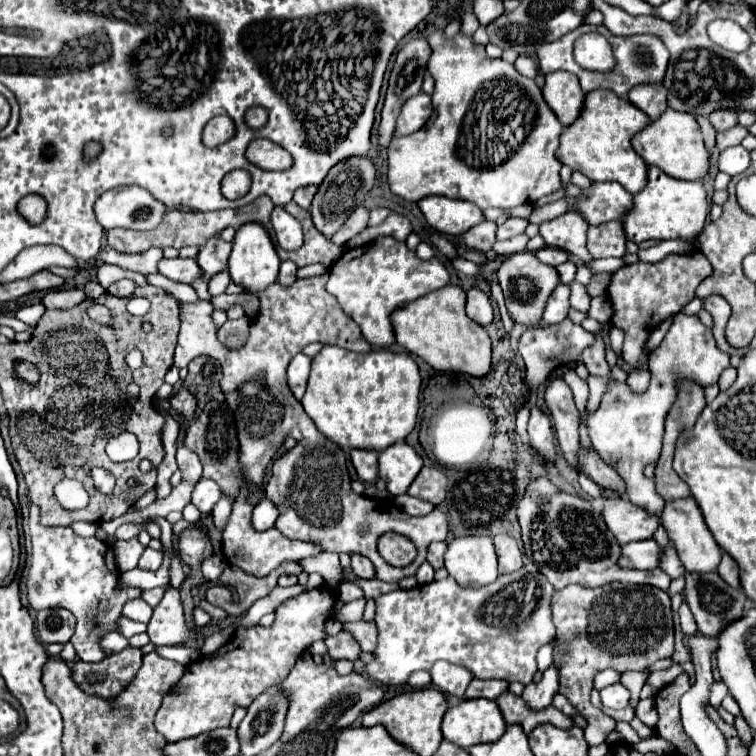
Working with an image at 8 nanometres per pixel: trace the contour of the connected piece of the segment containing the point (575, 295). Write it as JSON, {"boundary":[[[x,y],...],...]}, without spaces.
{"boundary":[[[572,280],[568,284],[568,288],[570,288],[570,304],[572,304],[572,308],[576,308],[580,312],[586,312],[590,308],[590,296],[588,296],[586,288],[576,280]]]}

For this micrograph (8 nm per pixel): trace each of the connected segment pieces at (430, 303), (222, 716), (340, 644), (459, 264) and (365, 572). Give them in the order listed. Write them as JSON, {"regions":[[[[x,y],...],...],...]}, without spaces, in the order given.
{"regions":[[[[444,286],[442,290],[430,292],[414,302],[408,302],[394,310],[392,324],[396,332],[396,342],[420,356],[432,368],[442,372],[460,372],[470,376],[486,376],[490,372],[492,350],[488,332],[472,322],[464,312],[466,292],[460,286]]],[[[328,588],[308,590],[296,598],[288,598],[276,608],[274,624],[270,628],[240,628],[234,634],[234,642],[228,642],[218,652],[188,664],[176,694],[166,696],[156,714],[156,730],[166,738],[166,742],[176,742],[214,728],[230,726],[236,704],[250,706],[256,696],[290,674],[294,662],[312,642],[326,638],[324,620],[332,602],[334,592]]],[[[338,632],[336,636],[332,636],[332,638],[326,638],[324,640],[326,642],[326,646],[328,646],[328,656],[332,658],[332,660],[358,660],[358,654],[360,654],[360,646],[358,646],[358,642],[352,638],[352,634],[348,634],[348,632]]],[[[460,256],[452,258],[450,262],[452,262],[452,266],[454,266],[458,272],[462,272],[462,274],[468,274],[468,276],[476,276],[476,272],[478,272],[478,266],[476,266],[474,262],[468,262],[468,260],[460,258]]],[[[354,554],[354,556],[352,556],[352,572],[354,572],[358,578],[366,578],[366,580],[370,580],[370,578],[376,576],[372,562],[370,562],[368,558],[360,556],[360,554]]]]}

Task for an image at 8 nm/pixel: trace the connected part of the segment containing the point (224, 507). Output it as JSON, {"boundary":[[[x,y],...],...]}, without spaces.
{"boundary":[[[222,496],[222,498],[220,498],[220,502],[218,502],[218,504],[214,506],[214,510],[212,510],[212,520],[214,520],[214,526],[216,526],[220,532],[224,530],[226,522],[228,522],[230,510],[232,510],[232,500],[230,500],[230,498],[226,498],[226,496]]]}

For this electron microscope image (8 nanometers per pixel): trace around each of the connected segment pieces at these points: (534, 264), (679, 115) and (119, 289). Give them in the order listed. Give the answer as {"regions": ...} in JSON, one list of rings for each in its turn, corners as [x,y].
{"regions":[[[[518,252],[518,254],[508,256],[500,264],[498,282],[504,290],[506,308],[508,308],[510,316],[514,318],[514,322],[526,324],[526,326],[536,326],[538,318],[542,316],[542,306],[546,306],[546,298],[550,296],[550,290],[554,290],[554,286],[560,284],[560,276],[556,272],[556,268],[538,262],[538,258],[532,256],[532,252]]],[[[668,108],[662,118],[650,122],[632,140],[634,150],[644,158],[648,166],[660,168],[664,174],[678,180],[702,180],[710,170],[710,154],[704,146],[700,126],[694,116]]],[[[118,280],[116,284],[112,284],[110,288],[108,288],[108,292],[110,294],[114,294],[114,296],[126,296],[126,298],[130,298],[132,296],[132,292],[136,290],[136,282],[134,280]]]]}

